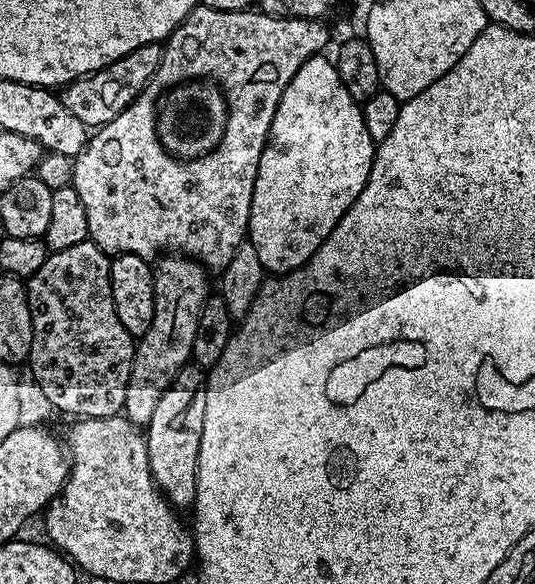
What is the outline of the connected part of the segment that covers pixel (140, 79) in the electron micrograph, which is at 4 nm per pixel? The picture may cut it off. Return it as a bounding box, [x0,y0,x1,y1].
[60,42,163,128]

